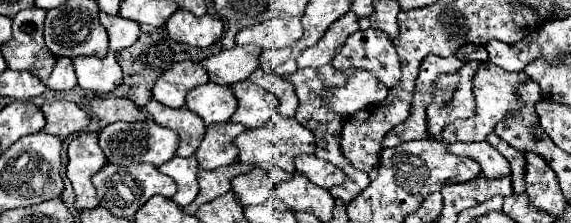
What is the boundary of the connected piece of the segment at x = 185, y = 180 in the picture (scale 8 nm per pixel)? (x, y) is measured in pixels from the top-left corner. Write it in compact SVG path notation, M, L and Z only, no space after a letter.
M175 155L173 159L169 159L167 163L163 163L159 167L161 173L173 177L173 181L177 185L177 193L173 195L173 201L181 207L189 205L199 193L197 169L199 169L199 165L197 165L195 155L191 155L191 157L177 157Z

